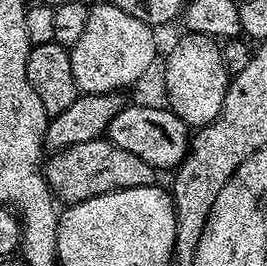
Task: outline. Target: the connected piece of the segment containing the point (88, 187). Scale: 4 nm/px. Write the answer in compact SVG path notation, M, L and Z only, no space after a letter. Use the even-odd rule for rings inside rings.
M110 139L77 143L68 149L50 154L45 165L47 183L52 193L63 203L84 201L97 195L112 193L129 187L145 187L157 181L157 170L125 147L117 147Z

